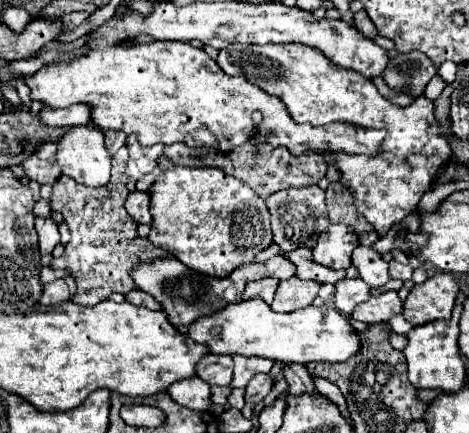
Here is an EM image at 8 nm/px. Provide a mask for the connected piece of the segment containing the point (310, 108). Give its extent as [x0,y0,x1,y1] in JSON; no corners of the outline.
[218,44,452,236]

